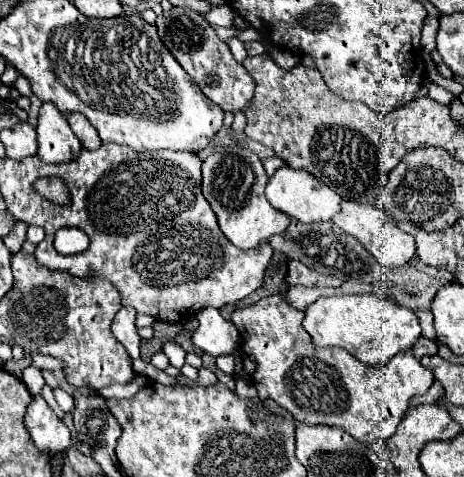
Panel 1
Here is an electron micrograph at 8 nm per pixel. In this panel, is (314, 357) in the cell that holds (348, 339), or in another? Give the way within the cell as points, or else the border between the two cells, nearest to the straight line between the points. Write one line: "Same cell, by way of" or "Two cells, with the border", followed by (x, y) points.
Two cells, with the border (304, 318), (304, 328), (310, 334), (314, 346), (343, 348), (352, 354), (356, 360), (368, 366), (378, 366)

